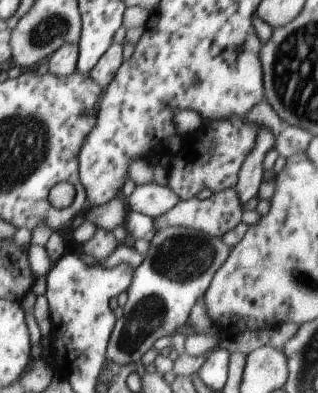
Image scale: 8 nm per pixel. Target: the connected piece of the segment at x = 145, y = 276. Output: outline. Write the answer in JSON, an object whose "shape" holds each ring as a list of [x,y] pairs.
{"shape":[[[166,226],[154,232],[146,250],[144,260],[134,269],[131,286],[126,290],[127,300],[122,308],[122,316],[112,331],[112,344],[110,345],[111,365],[132,364],[138,376],[144,374],[141,358],[152,344],[162,336],[172,335],[176,328],[184,326],[196,298],[203,296],[210,284],[212,275],[224,264],[230,248],[222,242],[221,238],[214,238],[200,230],[190,230],[181,226]]]}

